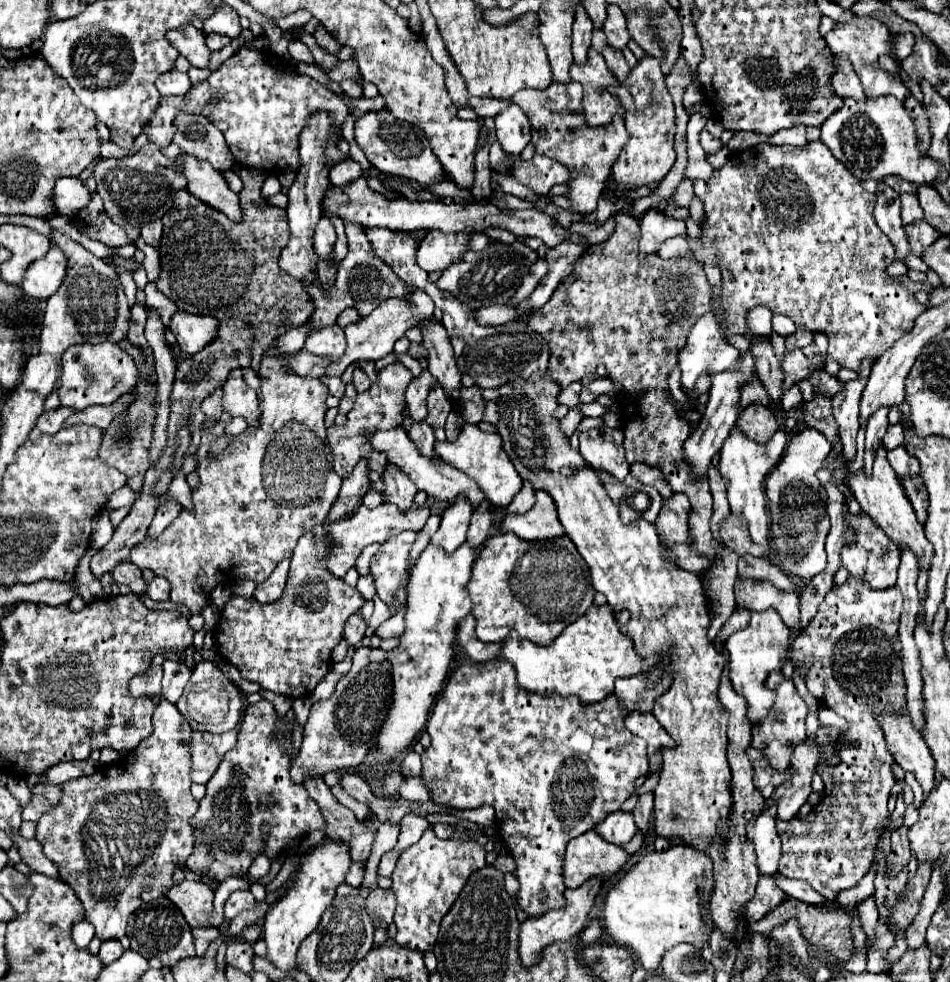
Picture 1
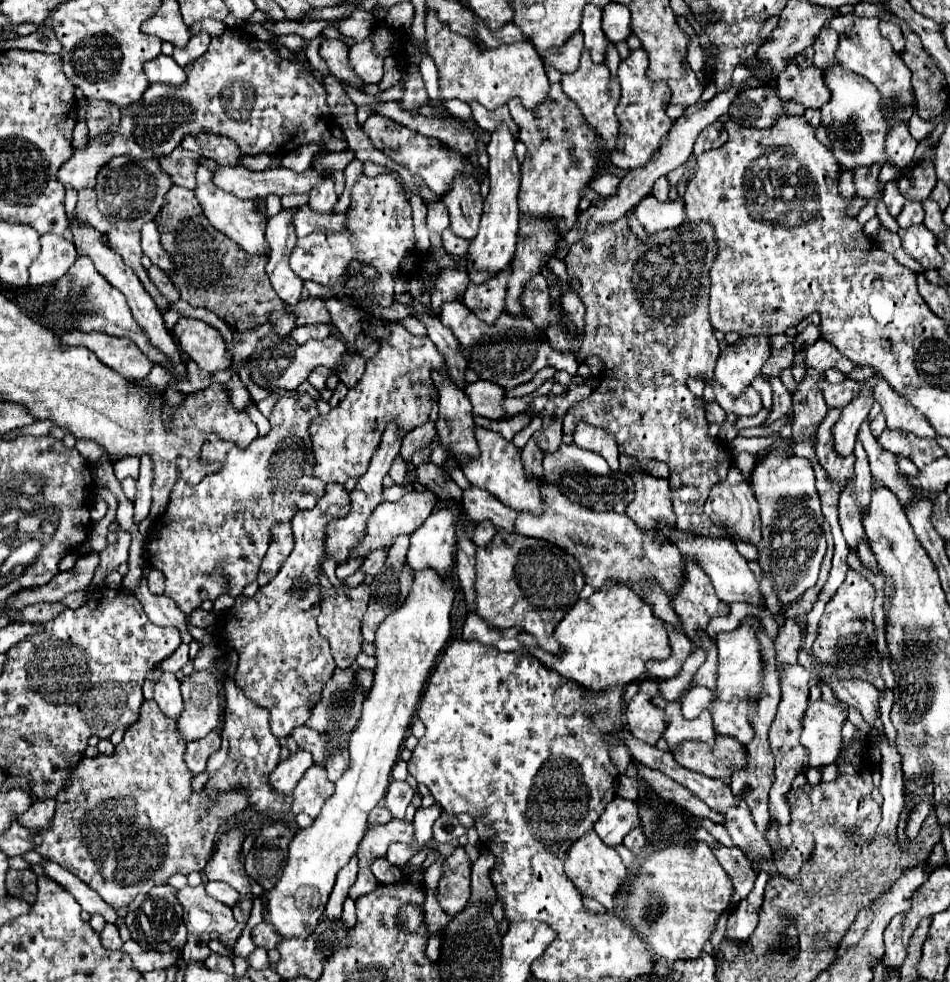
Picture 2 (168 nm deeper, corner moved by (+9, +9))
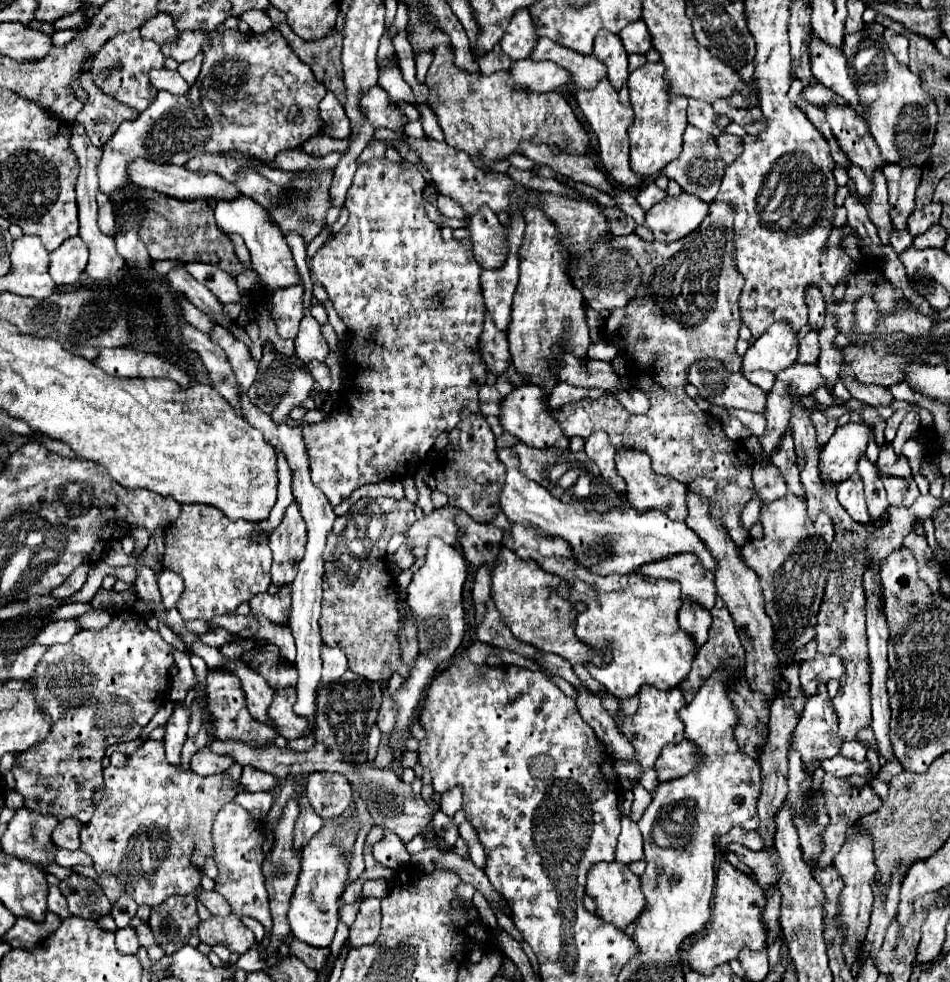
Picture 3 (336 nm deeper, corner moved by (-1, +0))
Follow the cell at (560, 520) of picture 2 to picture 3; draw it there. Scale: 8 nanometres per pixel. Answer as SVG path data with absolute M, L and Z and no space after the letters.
M678 554L660 562L652 562L640 568L640 574L674 580L682 586L682 598L700 602L704 608L712 610L716 602L714 574L700 566L694 554Z

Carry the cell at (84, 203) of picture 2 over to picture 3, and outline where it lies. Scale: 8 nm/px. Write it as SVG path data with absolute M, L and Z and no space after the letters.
M98 194L98 226L104 234L112 234L114 228L114 210L106 194Z

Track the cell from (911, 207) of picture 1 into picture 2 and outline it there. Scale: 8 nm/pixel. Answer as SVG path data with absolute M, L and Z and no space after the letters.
M906 201L904 209L900 211L900 215L896 215L896 221L900 227L910 227L914 223L922 223L924 221L924 209L922 205L916 201Z

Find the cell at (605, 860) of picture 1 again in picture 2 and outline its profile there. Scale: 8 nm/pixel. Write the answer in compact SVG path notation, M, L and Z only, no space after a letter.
M594 831L582 835L570 845L564 857L564 873L574 883L574 887L584 895L602 903L606 909L614 907L614 895L626 877L626 867L614 847L606 845Z

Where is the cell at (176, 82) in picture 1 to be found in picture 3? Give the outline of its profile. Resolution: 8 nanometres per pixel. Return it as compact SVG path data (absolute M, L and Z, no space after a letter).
M152 70L150 72L150 82L156 90L166 90L170 94L186 94L190 90L188 82L184 78L180 78L180 74L176 70Z

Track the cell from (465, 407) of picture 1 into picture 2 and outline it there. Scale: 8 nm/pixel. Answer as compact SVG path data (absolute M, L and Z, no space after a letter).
M474 381L464 387L464 393L470 397L472 403L472 413L482 415L488 419L502 419L504 409L502 409L502 397L504 389L490 383L490 381Z

